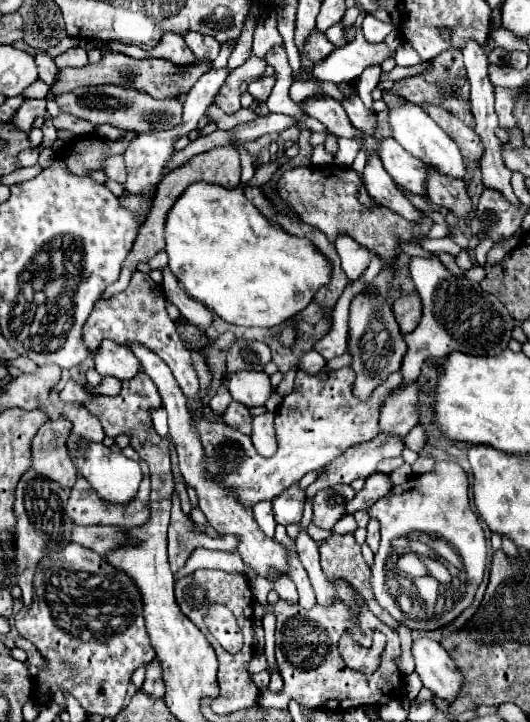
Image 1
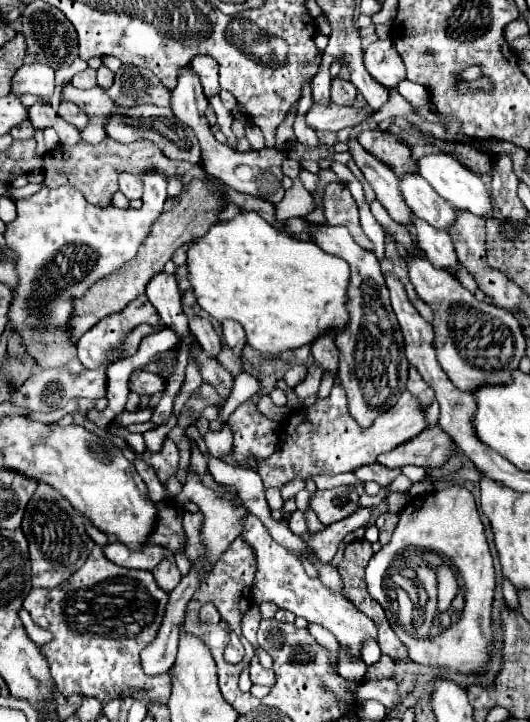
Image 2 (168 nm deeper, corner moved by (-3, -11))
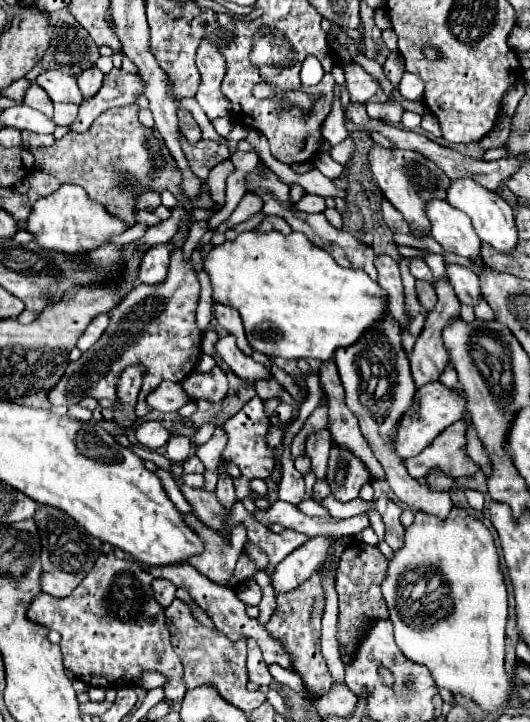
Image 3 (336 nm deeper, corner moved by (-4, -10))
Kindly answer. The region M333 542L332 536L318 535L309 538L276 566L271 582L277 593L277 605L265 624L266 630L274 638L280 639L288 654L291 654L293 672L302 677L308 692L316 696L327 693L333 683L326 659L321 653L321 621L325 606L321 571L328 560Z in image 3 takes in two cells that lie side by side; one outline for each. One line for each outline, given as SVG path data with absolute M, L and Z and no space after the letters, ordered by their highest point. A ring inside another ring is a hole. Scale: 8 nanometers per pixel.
M314 536L288 554L287 558L276 566L275 574L271 576L275 592L294 590L313 576L319 570L319 566L327 562L333 542L332 536Z
M324 565L319 566L319 570L313 576L294 590L277 593L276 608L265 624L266 630L274 638L280 639L285 644L288 654L291 654L293 672L302 677L301 680L308 692L316 696L327 693L333 683L326 659L321 653L321 621L325 606L325 593L321 583L323 568Z

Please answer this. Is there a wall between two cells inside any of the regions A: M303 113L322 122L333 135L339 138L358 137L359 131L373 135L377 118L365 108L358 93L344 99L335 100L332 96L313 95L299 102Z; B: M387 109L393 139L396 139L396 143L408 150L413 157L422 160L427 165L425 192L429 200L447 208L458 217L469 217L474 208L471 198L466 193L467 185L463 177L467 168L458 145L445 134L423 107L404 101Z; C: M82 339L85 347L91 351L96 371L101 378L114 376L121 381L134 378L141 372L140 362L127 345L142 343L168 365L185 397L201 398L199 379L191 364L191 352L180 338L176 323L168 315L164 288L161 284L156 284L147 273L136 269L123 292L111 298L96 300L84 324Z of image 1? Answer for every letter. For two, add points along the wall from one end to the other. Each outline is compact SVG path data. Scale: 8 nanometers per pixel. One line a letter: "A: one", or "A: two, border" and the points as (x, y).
A: two, border (341, 101), (341, 106), (348, 121), (359, 130)
B: two, border (427, 167), (434, 166), (453, 178), (462, 179)
C: two, border (126, 347), (113, 339), (105, 338), (99, 343), (98, 347), (91, 351)

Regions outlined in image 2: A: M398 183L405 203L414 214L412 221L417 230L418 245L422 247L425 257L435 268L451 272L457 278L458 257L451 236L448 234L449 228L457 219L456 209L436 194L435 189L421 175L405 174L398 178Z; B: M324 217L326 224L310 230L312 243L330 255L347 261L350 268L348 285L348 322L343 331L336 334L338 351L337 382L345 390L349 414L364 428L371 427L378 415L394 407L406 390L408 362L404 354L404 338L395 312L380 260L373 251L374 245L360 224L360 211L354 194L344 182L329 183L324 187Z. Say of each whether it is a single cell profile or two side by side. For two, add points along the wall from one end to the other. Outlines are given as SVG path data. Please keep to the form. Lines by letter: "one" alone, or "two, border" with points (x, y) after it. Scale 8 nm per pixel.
A: two, border (414, 215), (422, 218), (432, 227), (447, 232)
B: two, border (325, 224), (343, 225), (360, 246), (372, 250)

